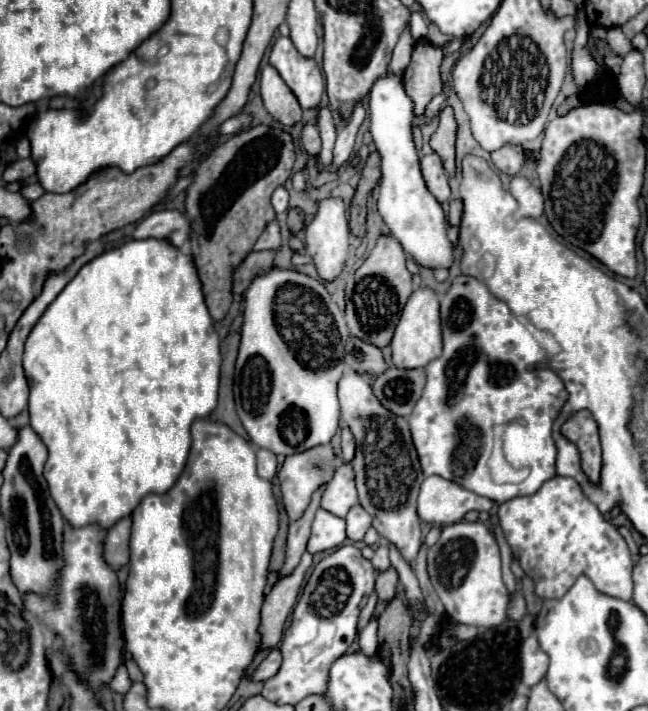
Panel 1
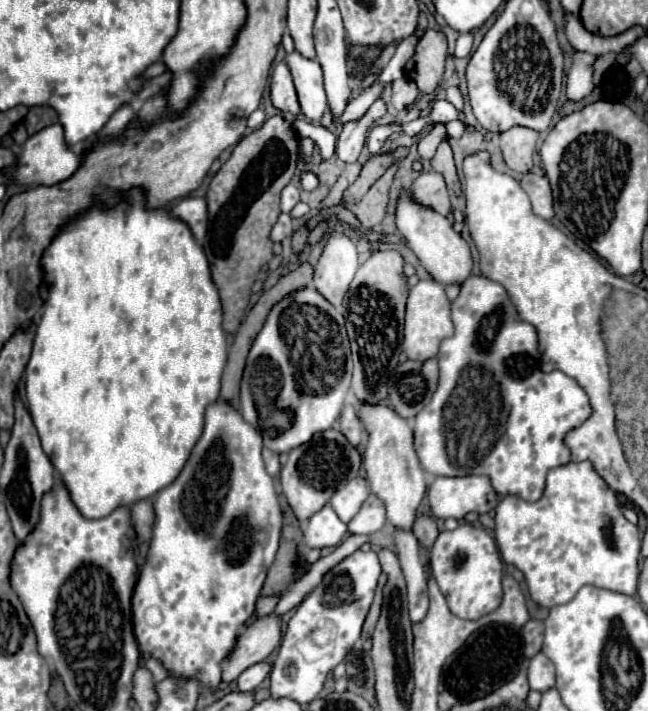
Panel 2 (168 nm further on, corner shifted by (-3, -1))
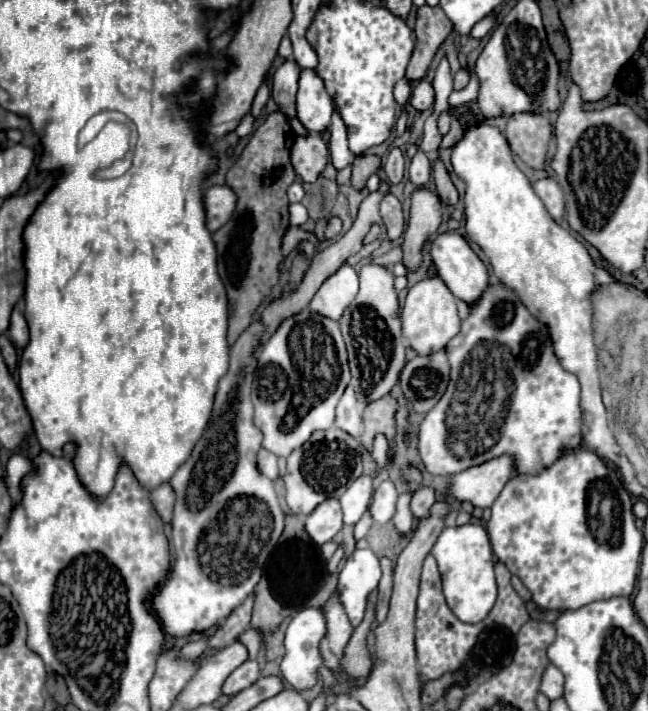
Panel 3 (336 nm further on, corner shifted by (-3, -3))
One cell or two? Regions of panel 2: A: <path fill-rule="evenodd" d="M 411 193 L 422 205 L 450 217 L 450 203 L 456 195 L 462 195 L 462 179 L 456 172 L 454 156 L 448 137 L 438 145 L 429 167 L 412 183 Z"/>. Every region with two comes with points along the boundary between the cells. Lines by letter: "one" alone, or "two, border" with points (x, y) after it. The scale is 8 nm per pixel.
A: two, border (429, 167), (442, 175), (445, 185), (452, 195)

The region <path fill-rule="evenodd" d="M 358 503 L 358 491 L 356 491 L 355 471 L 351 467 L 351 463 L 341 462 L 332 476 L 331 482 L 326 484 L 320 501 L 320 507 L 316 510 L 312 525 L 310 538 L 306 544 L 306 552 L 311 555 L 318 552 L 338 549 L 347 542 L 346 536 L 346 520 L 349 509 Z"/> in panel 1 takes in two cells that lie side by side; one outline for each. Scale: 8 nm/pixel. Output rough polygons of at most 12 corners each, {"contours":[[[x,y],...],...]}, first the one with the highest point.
{"contours":[[[341,462],[320,508],[345,519],[358,503],[355,471]],[[316,510],[306,552],[338,549],[347,542],[346,520]]]}

